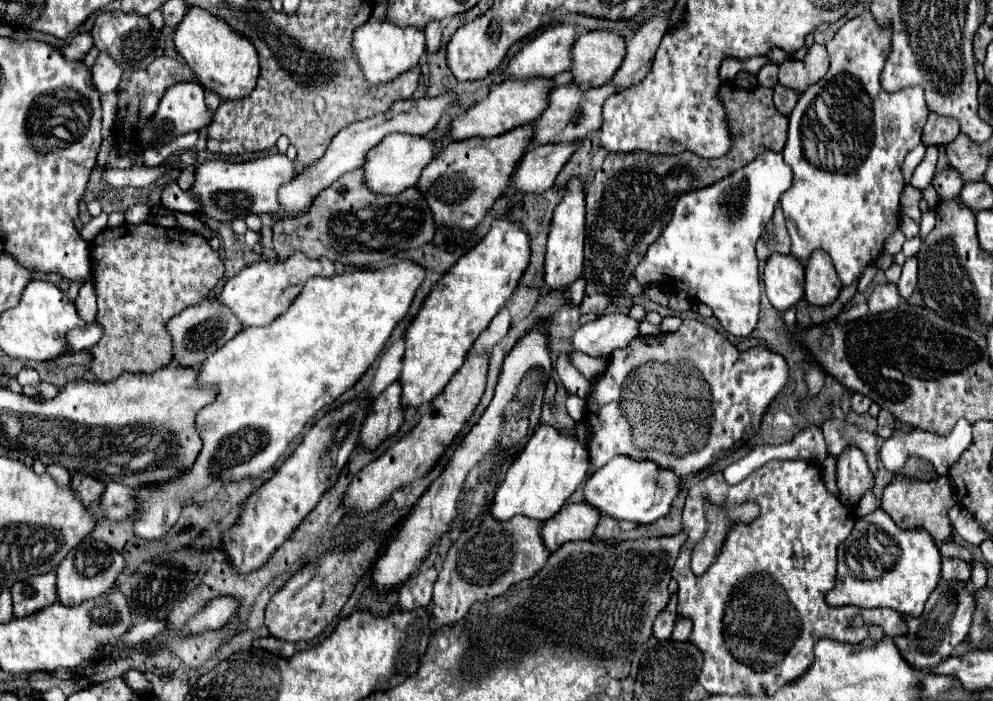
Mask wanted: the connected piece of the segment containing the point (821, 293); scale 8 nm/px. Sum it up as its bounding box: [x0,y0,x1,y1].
[805,250,843,306]

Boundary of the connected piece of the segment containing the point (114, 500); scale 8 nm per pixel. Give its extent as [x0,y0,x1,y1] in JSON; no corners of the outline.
[97,482,137,522]

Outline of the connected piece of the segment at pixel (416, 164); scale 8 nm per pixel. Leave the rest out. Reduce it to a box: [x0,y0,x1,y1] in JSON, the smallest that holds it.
[361,134,437,196]

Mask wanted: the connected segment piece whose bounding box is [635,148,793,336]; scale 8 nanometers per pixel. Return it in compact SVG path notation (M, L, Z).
M761 152L745 168L713 186L685 192L673 210L671 222L647 248L635 268L641 288L659 284L669 292L685 290L693 300L713 308L723 328L747 336L759 316L759 272L755 244L773 216L779 196L791 188L793 170L777 152Z

